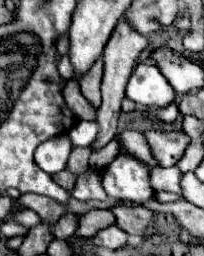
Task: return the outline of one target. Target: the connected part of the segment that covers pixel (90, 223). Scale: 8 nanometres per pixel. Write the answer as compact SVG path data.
M88 210L84 214L78 214L78 230L76 230L76 236L78 238L90 238L94 236L94 232L98 232L100 228L106 228L110 226L114 220L114 214L110 214L108 210Z

